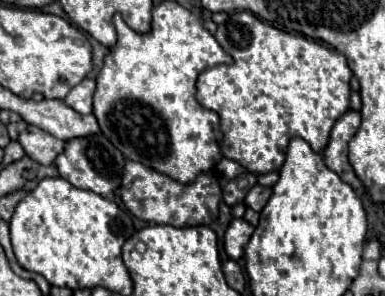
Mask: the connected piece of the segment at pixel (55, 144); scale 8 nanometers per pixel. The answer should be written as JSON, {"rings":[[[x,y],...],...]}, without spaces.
{"rings":[[[29,125],[21,135],[19,135],[19,143],[23,145],[25,153],[35,159],[41,165],[53,165],[57,155],[65,149],[65,141],[45,133],[39,127]]]}

